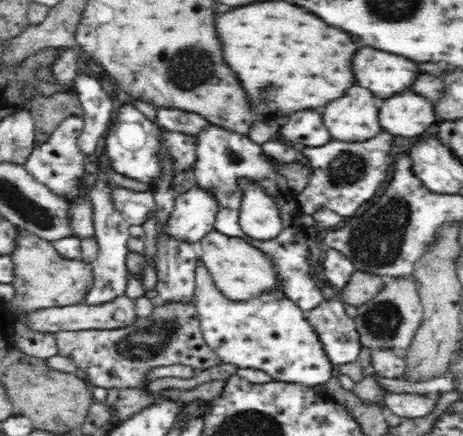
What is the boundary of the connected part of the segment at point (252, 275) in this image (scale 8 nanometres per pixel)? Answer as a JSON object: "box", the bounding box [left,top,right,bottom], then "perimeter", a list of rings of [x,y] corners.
{"box":[199,228,279,301],"perimeter":[[[214,228],[200,240],[200,245],[202,255],[199,257],[199,263],[228,298],[245,301],[246,298],[255,297],[262,290],[279,287],[270,260],[266,254],[262,254],[258,248],[250,245],[248,239],[229,236]]]}

